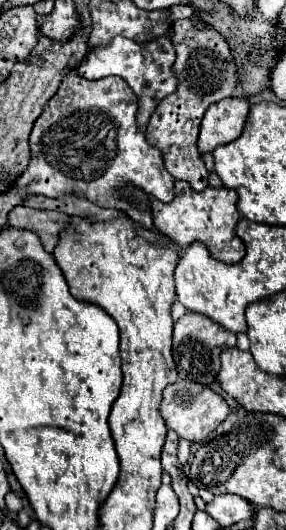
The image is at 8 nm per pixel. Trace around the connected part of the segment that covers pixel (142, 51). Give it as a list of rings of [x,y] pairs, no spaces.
[[[162,35],[162,37],[152,39],[148,43],[136,43],[136,41],[130,41],[126,37],[114,37],[106,47],[90,49],[88,55],[76,67],[76,73],[84,79],[90,79],[90,81],[104,79],[108,75],[122,77],[128,83],[128,87],[134,91],[134,95],[138,97],[136,123],[138,123],[138,129],[144,131],[156,105],[164,97],[168,97],[170,93],[176,91],[178,79],[176,79],[176,73],[172,69],[174,59],[176,59],[176,53],[174,53],[174,45],[172,45],[168,35]]]

